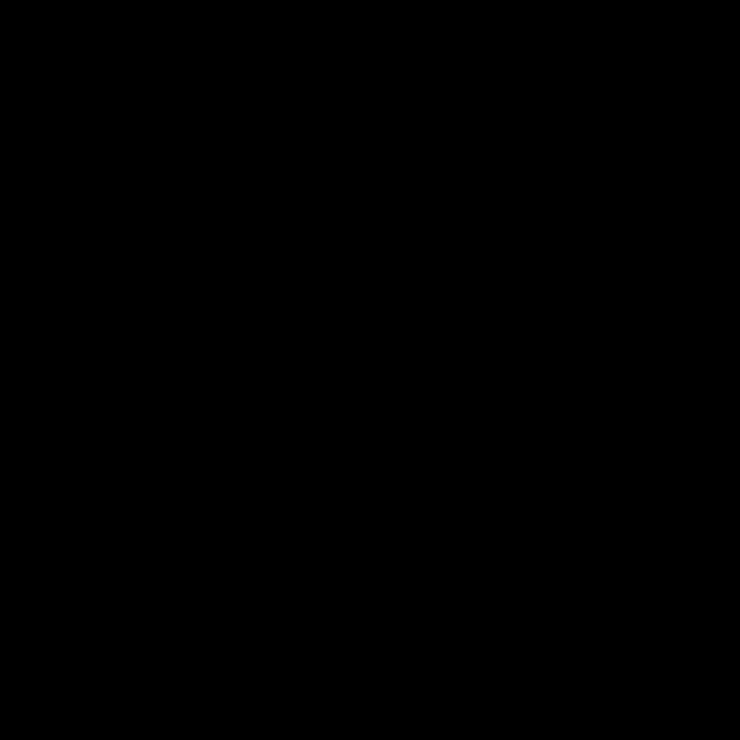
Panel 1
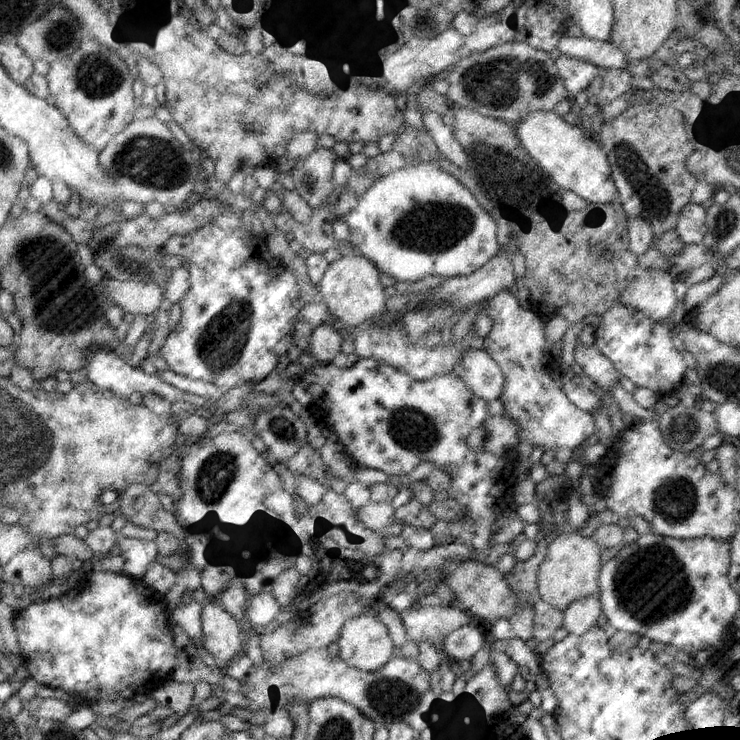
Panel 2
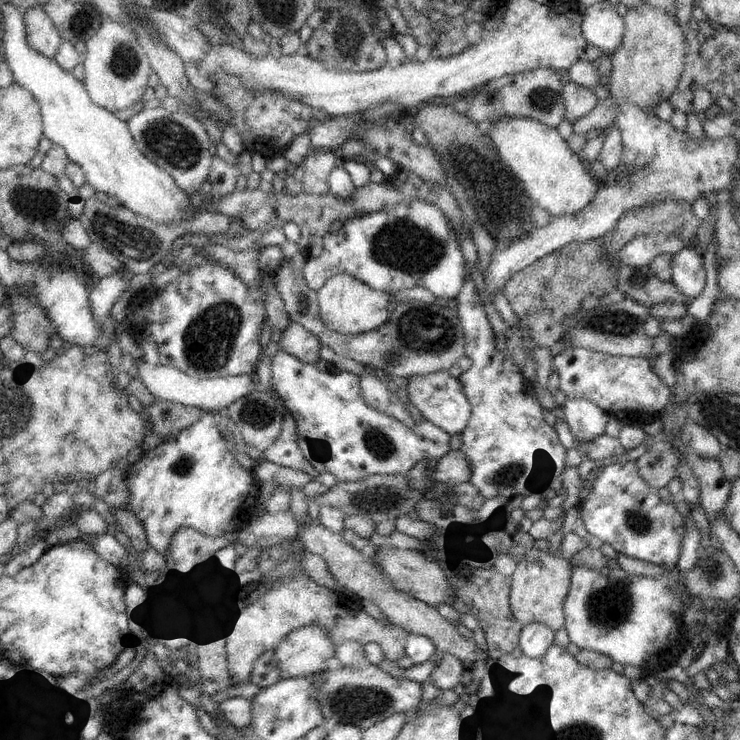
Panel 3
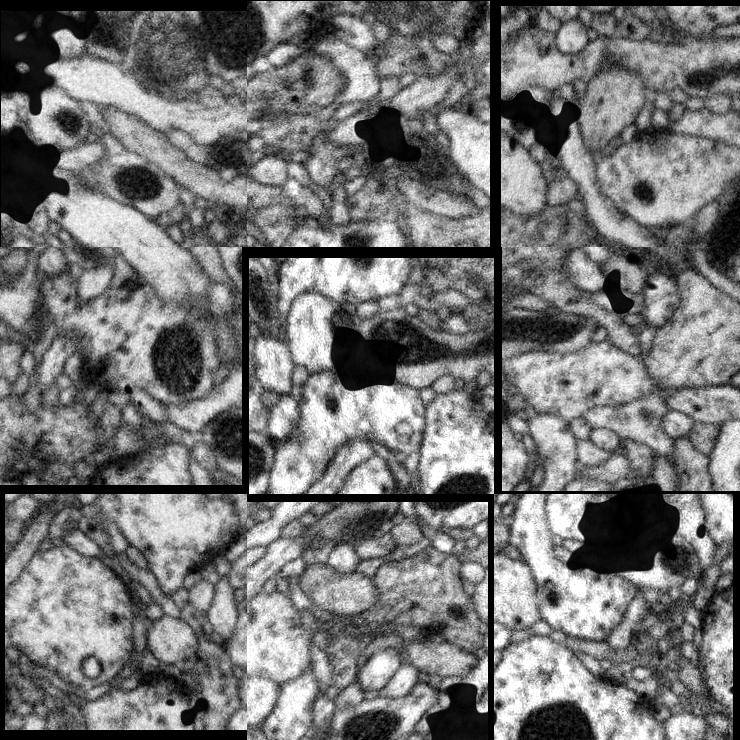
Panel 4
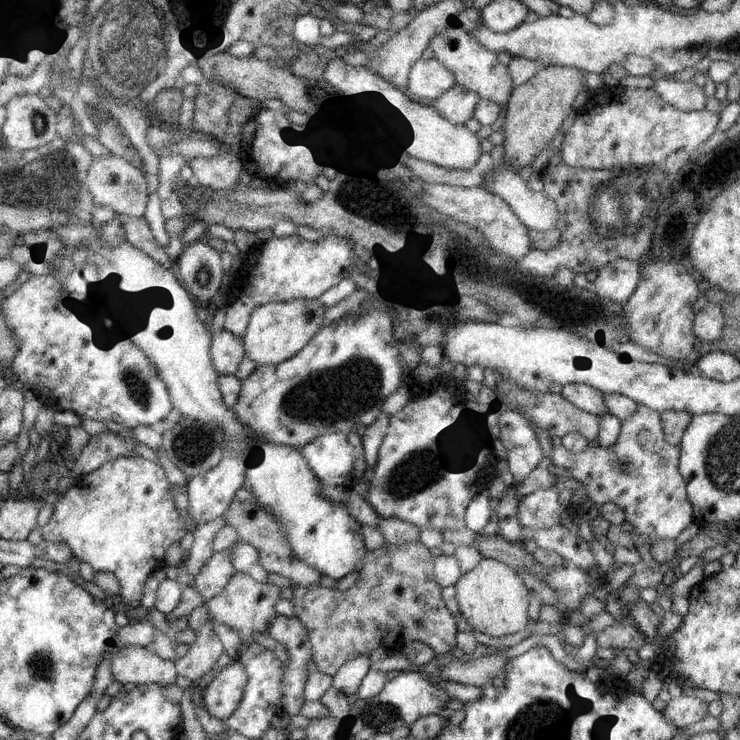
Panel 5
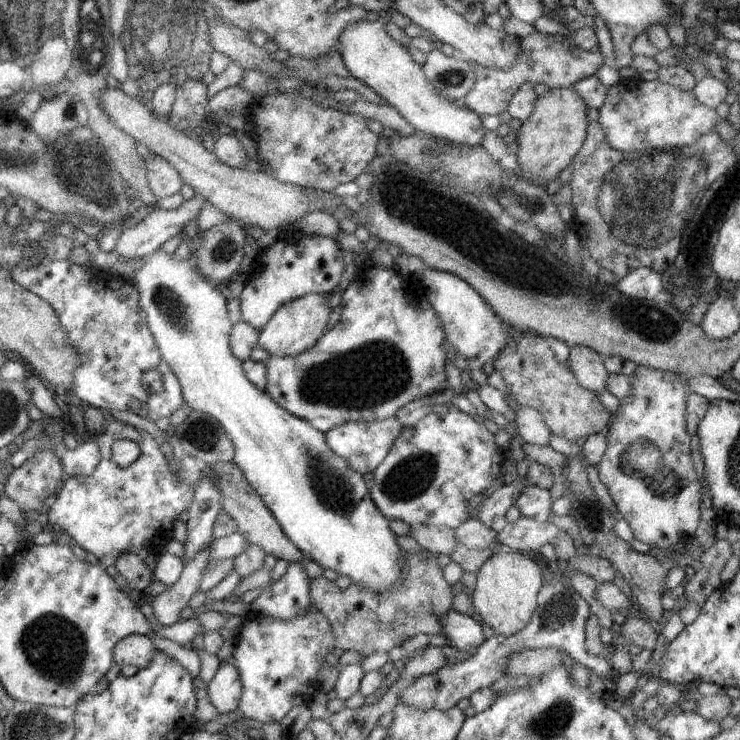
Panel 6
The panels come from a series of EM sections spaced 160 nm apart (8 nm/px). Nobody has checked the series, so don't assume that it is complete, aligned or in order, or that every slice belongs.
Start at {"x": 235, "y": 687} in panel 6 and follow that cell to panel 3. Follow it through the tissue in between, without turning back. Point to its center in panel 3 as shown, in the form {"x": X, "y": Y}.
{"x": 303, "y": 653}

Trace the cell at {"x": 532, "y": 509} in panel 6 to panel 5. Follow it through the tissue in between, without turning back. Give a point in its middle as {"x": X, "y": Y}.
{"x": 541, "y": 509}

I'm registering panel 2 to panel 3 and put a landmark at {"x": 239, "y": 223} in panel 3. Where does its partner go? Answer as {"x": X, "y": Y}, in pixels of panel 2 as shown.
{"x": 231, "y": 237}

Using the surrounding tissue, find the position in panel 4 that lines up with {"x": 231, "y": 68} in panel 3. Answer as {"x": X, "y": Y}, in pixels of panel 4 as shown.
{"x": 188, "y": 104}

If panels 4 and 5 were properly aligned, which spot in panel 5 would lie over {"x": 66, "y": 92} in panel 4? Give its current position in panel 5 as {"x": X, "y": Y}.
{"x": 39, "y": 74}

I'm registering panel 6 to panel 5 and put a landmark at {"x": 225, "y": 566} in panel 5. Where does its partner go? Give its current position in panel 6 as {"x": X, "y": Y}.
{"x": 242, "y": 549}

